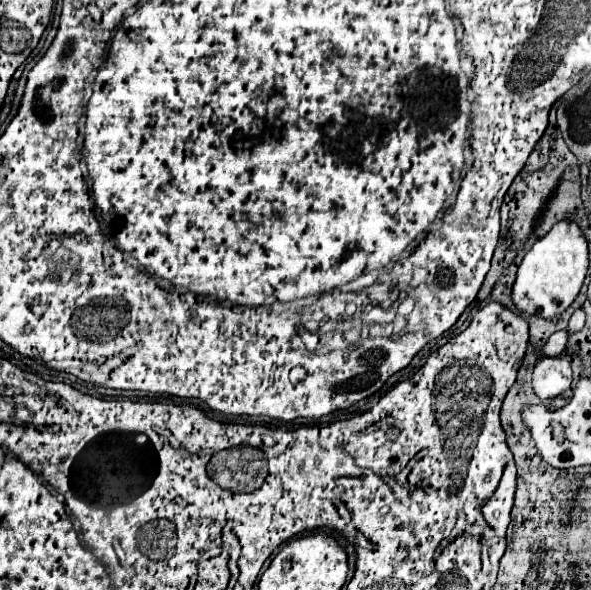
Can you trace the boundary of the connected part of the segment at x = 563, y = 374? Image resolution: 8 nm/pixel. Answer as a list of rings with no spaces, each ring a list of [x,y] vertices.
[[[565,356],[541,358],[533,370],[533,390],[535,394],[557,398],[571,388],[571,364]]]

